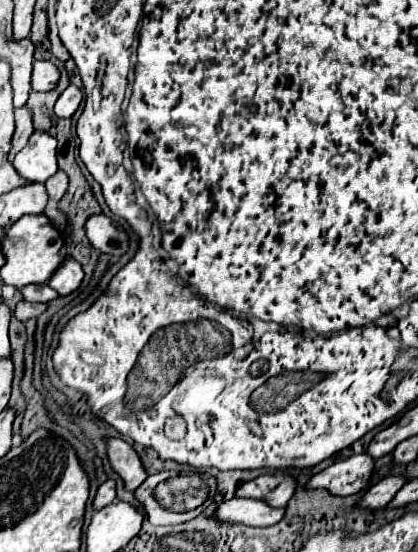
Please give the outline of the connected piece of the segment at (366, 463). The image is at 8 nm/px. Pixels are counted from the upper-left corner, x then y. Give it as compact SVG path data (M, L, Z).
M366 453L348 457L344 461L336 461L320 473L312 475L306 483L306 489L324 487L332 495L354 495L368 485L368 479L374 469L374 459Z

